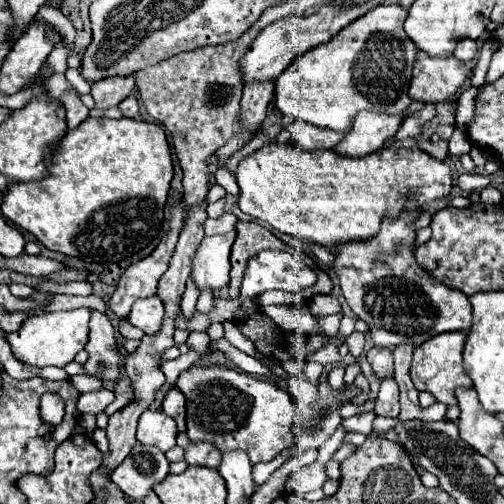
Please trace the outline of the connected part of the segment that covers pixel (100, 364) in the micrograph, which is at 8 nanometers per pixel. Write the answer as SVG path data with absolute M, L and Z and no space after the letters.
M91 311L89 321L89 341L87 341L89 359L85 369L89 375L99 379L117 381L121 375L121 359L123 355L117 351L115 329L107 315L99 311Z

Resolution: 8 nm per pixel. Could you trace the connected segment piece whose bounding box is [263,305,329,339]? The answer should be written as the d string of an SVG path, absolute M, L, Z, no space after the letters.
M267 305L263 307L263 313L277 323L283 331L305 331L309 335L319 335L323 339L329 339L327 333L323 333L317 325L317 317L311 315L309 307L295 307L295 305Z

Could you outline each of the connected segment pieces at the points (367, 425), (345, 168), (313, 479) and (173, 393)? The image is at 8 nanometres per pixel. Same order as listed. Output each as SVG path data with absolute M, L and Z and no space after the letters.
M365 413L361 417L349 417L343 421L343 429L345 433L363 433L369 437L375 431L373 419L375 419L375 413Z
M395 139L393 145L369 153L361 159L343 157L335 153L335 149L307 151L289 141L281 145L273 141L243 157L235 171L235 179L241 191L239 207L243 213L253 215L255 219L271 225L281 233L289 233L303 241L325 247L373 237L381 227L383 215L391 213L393 217L397 217L403 203L413 199L415 195L419 201L435 201L447 197L451 191L451 169L447 167L447 163L433 159L413 139Z
M311 463L303 469L299 469L287 483L287 491L293 491L293 493L307 493L307 491L313 491L313 489L319 489L323 487L323 483L327 481L327 475L323 471L323 465L321 463Z
M169 389L169 393L165 395L165 401L161 405L161 409L175 419L179 431L185 431L185 395L179 389Z

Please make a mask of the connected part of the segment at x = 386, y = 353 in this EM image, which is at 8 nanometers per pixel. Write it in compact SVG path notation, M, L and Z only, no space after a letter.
M371 347L367 351L367 357L369 357L371 369L379 381L383 381L385 377L393 377L393 353L389 349Z

